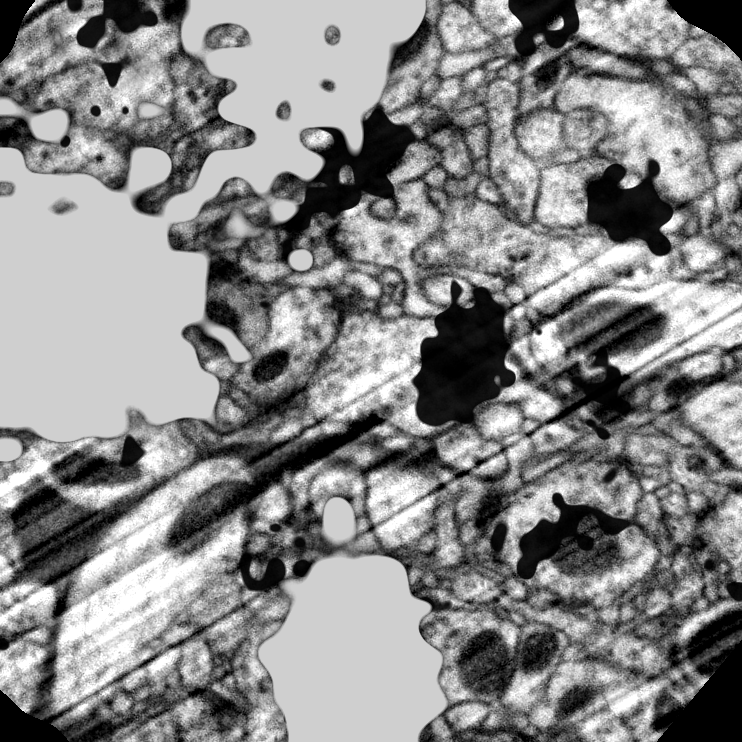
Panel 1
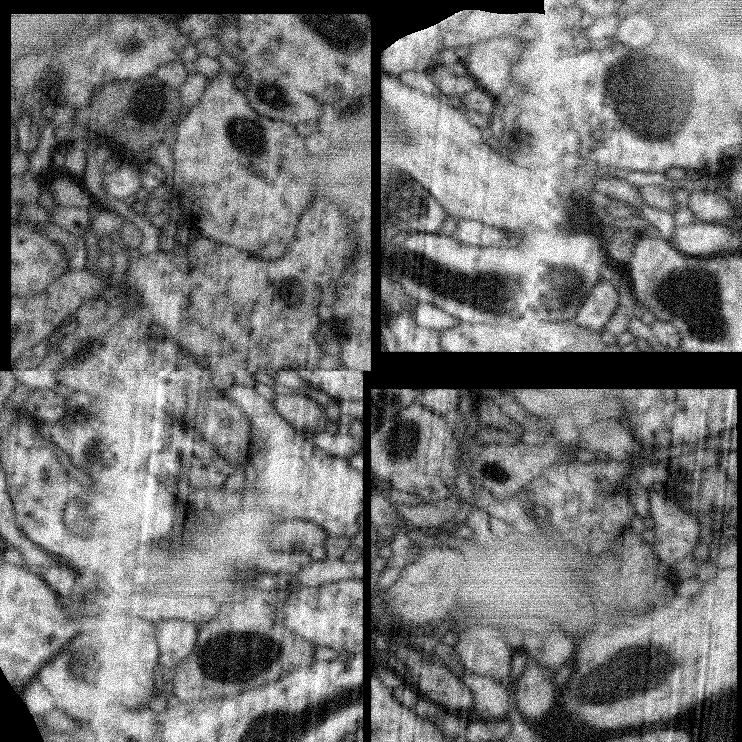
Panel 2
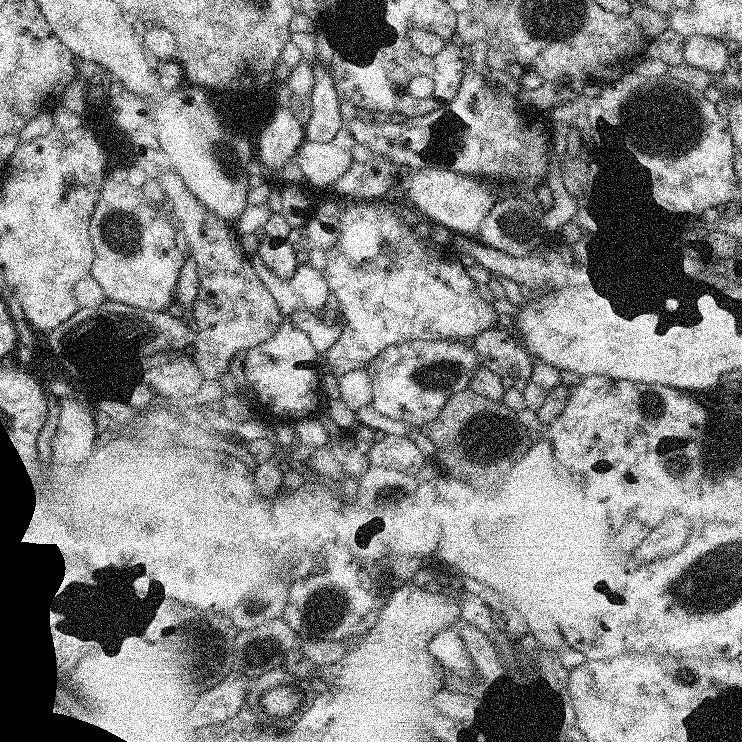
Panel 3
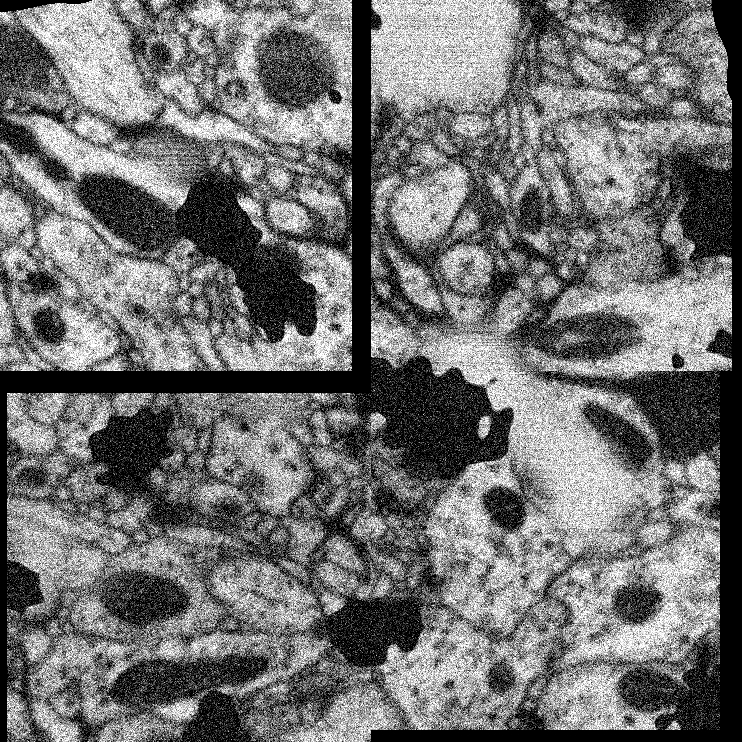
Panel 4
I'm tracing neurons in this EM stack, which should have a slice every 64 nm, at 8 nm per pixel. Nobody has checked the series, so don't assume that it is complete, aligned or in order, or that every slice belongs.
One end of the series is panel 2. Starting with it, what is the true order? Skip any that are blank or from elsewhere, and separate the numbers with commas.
2, 4, 1, 3

